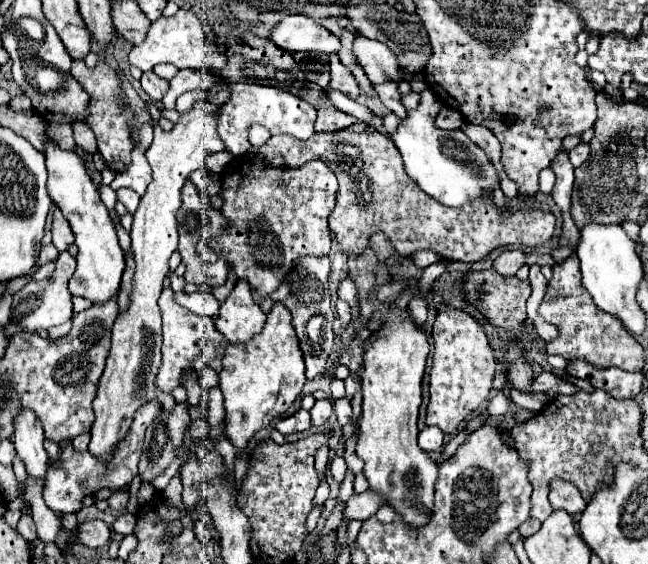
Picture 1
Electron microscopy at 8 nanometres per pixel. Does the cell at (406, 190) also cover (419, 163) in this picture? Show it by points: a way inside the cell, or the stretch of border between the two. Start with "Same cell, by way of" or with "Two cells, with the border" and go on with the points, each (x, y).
Two cells, with the border (391, 139), (396, 149), (400, 152), (405, 174), (422, 191), (425, 191), (436, 201), (448, 207), (459, 207)

